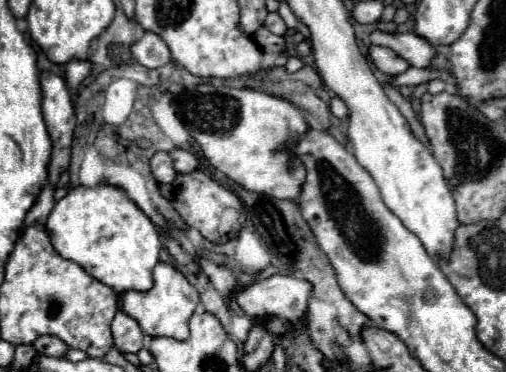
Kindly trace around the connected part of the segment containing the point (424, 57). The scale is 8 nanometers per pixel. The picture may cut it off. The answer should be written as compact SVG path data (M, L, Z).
M373 32L371 34L371 42L395 50L401 58L405 58L415 68L429 68L431 62L433 62L433 58L437 56L435 46L427 44L427 40L419 38L417 34Z

